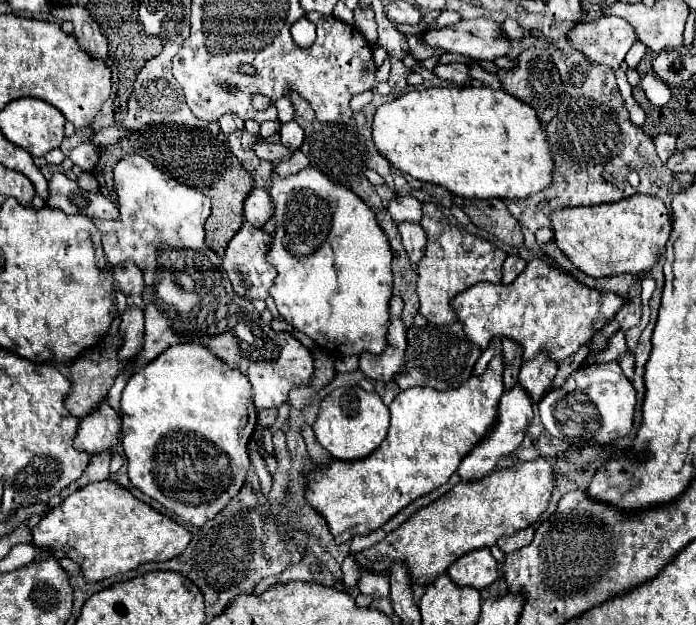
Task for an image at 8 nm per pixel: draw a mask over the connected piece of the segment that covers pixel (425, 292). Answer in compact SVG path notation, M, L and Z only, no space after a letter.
M423 204L421 226L427 232L427 248L423 258L417 262L417 294L421 302L419 314L433 324L447 326L455 322L455 310L449 304L455 294L477 282L501 282L505 252L497 250L497 246L490 241L447 222L435 204Z

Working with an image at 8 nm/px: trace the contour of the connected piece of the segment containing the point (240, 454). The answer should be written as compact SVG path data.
M175 344L127 380L121 408L121 442L129 462L129 478L143 494L195 526L203 526L239 494L251 466L247 446L257 426L253 390L243 372L229 368L203 344Z

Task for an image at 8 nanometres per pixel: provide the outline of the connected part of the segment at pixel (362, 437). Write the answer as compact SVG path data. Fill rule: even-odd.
M343 386L333 390L319 410L319 418L313 424L313 432L321 446L325 446L335 460L355 462L367 458L387 436L389 408L383 404L377 392L365 392L359 386Z

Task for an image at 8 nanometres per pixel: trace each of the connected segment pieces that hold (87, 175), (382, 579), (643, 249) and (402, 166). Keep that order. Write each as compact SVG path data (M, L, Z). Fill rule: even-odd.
M83 172L78 176L77 184L80 188L88 192L97 192L100 189L98 181L90 172Z
M359 570L359 580L357 580L357 588L361 594L369 594L375 600L385 598L389 594L389 576L387 574L373 574L367 570Z
M635 194L619 202L597 206L559 208L551 216L553 242L571 260L571 264L593 278L615 274L641 274L653 268L657 256L665 252L671 232L671 216L665 204L655 196Z
M425 88L411 90L375 112L373 140L377 150L403 174L431 182L465 198L527 198L553 184L553 152L537 112L497 88Z

